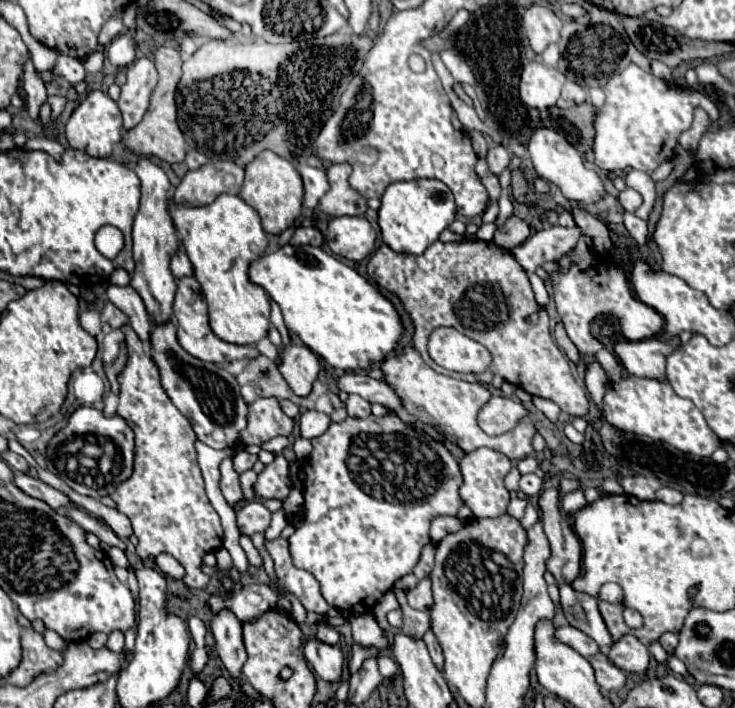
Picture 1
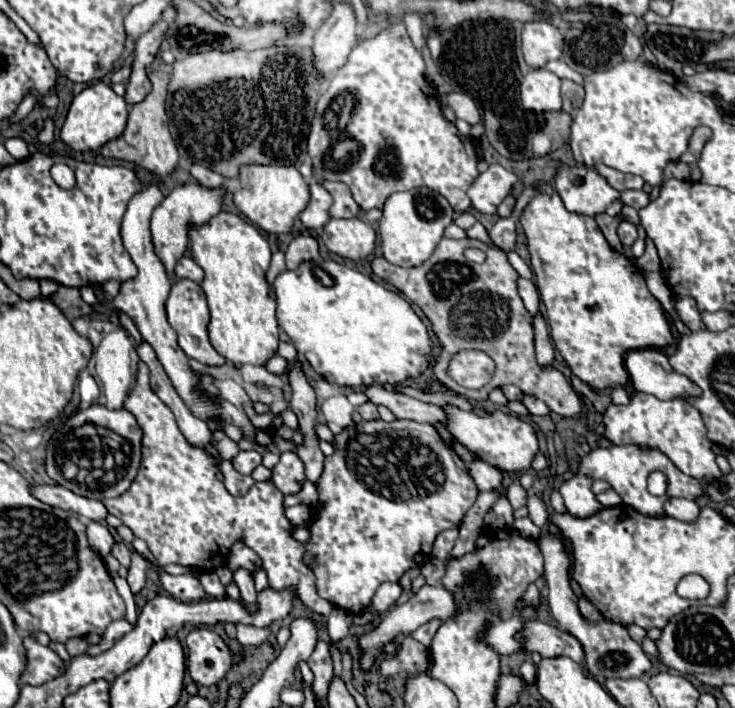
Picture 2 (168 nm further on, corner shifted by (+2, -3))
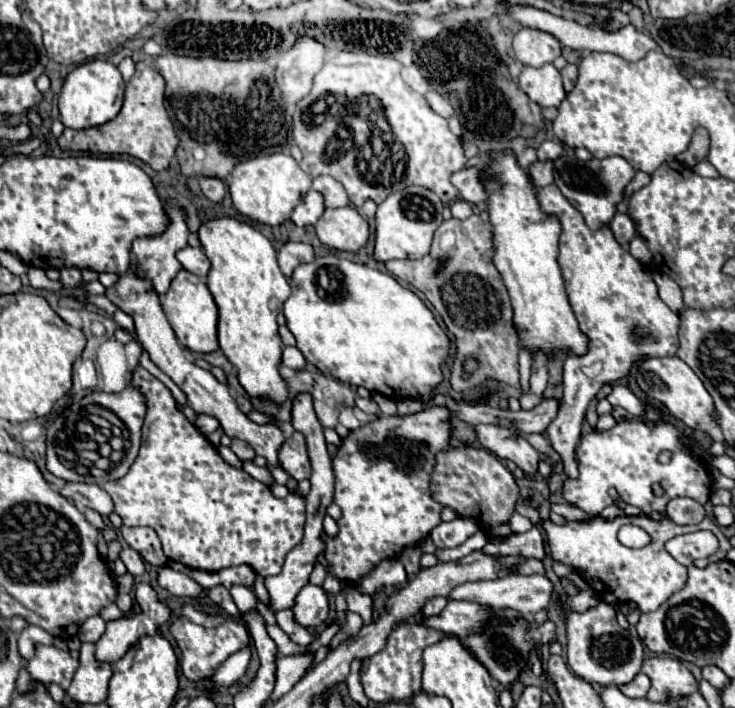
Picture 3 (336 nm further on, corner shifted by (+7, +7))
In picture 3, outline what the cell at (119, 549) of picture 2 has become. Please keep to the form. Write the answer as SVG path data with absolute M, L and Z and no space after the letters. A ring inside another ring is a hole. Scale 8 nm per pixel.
M125 546L125 548L123 548L123 552L121 552L121 560L125 562L125 566L127 566L129 574L133 574L135 578L137 578L137 576L141 576L141 574L145 572L145 562L143 562L143 558L141 558L133 548Z

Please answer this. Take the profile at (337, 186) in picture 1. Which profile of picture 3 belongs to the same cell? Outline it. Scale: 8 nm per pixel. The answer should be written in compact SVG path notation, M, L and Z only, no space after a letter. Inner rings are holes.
M317 176L313 178L313 190L323 194L327 208L341 208L349 206L349 198L345 194L345 188L331 176Z

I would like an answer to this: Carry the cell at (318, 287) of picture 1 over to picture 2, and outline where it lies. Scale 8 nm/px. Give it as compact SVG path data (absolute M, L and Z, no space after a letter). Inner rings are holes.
M320 258L318 264L302 262L296 270L284 270L276 276L272 286L278 302L276 316L280 328L290 336L294 348L306 356L310 366L330 384L360 388L380 382L386 390L394 390L396 382L408 376L418 376L426 368L432 344L424 322L416 316L416 312L400 294L386 290L370 276L364 276L358 270L346 268L334 260ZM318 268L322 268L334 280L332 286L324 286L320 282L320 278L316 276Z

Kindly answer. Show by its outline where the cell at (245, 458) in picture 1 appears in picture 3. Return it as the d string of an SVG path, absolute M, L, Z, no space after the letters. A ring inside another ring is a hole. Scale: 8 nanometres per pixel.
M233 438L233 442L231 442L231 450L233 450L243 462L255 458L255 450L253 450L245 440L237 440L237 438Z

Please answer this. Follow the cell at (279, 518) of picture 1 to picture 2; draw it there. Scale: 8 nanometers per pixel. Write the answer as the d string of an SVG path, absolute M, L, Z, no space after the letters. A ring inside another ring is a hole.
M307 479L303 482L302 488L297 494L286 495L284 497L283 504L285 508L300 503L313 507L318 505L318 492L316 487Z

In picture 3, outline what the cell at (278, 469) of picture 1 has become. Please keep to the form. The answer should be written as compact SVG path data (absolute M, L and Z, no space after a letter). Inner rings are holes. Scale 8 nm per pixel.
M295 432L291 438L287 438L283 442L281 468L295 480L305 480L311 476L307 446L305 446L305 438L301 432Z

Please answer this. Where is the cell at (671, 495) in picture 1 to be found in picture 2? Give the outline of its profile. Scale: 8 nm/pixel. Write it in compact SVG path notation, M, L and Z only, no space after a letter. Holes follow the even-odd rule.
M668 498L664 502L664 510L668 516L674 516L682 522L690 522L690 520L696 520L700 508L694 500L686 500L686 498Z

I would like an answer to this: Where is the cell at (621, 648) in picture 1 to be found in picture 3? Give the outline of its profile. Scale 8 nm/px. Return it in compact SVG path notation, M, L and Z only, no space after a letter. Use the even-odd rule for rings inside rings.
M601 602L597 610L587 610L583 614L569 610L567 616L567 664L571 672L585 682L601 686L623 686L629 684L641 670L643 664L643 644L629 630L621 628L615 620L615 612L609 604Z

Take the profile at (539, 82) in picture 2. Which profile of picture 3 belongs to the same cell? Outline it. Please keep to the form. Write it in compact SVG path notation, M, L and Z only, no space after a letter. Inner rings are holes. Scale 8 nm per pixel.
M545 64L541 68L523 68L519 76L519 88L543 108L557 108L565 100L561 74L553 64Z

